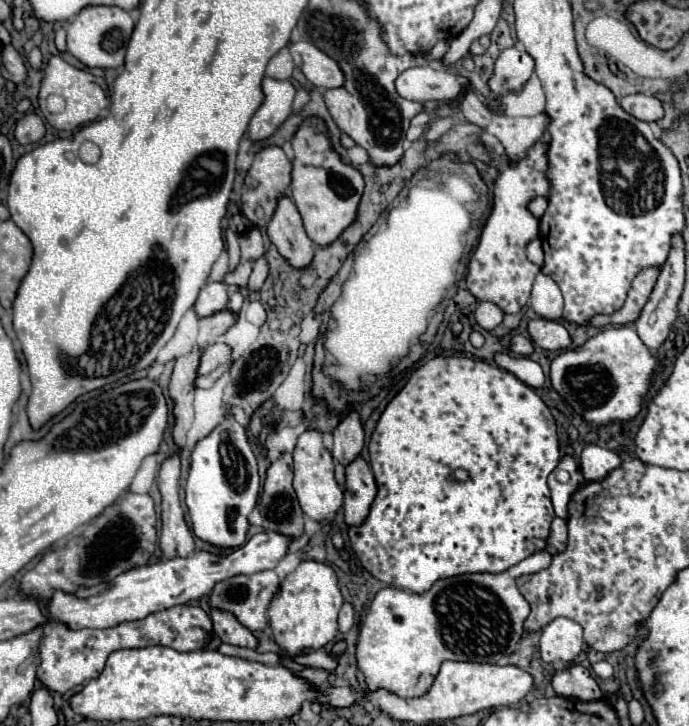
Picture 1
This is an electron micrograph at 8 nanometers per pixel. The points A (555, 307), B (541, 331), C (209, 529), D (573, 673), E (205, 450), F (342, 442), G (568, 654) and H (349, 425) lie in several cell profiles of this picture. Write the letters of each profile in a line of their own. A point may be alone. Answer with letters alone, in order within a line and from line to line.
A
B
C E
D
F H
G

